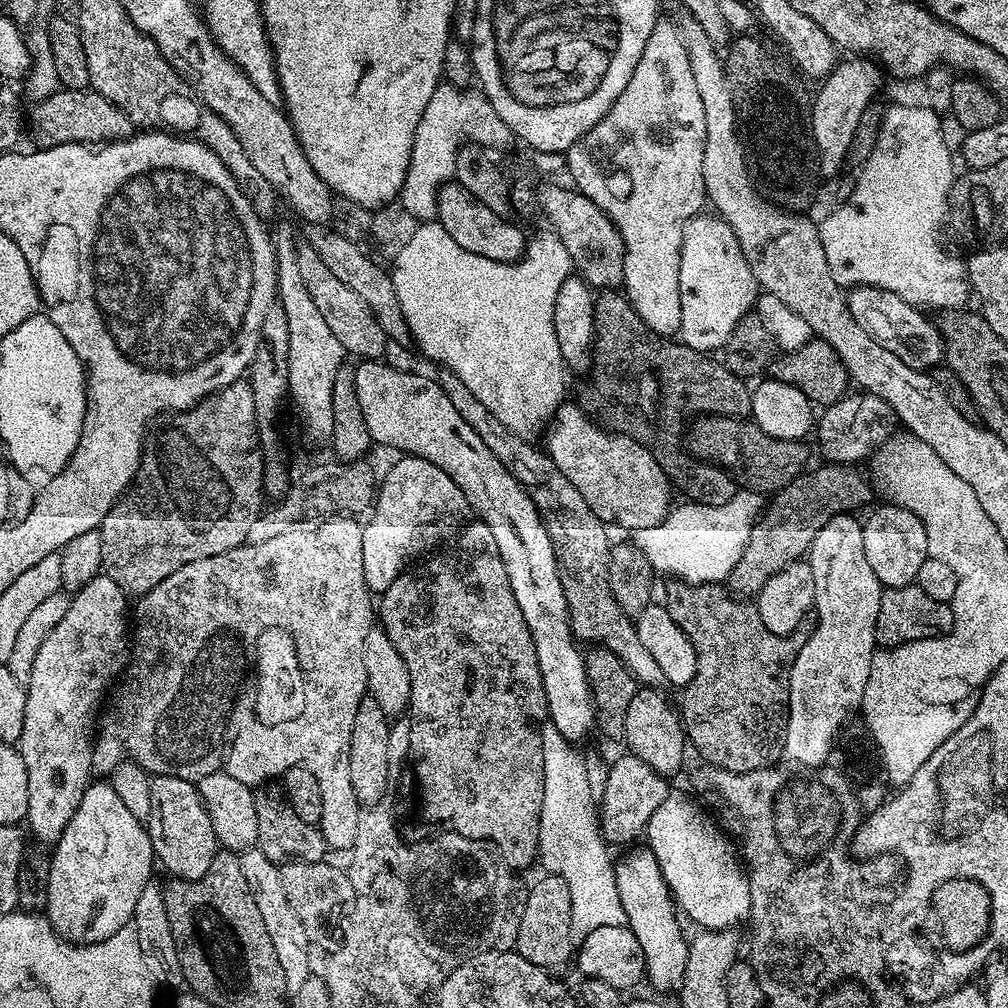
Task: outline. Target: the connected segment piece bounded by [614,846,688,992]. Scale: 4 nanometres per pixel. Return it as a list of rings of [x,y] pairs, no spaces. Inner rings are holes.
[[[641,846],[641,848],[633,847],[631,850],[633,852],[628,852],[625,854],[621,860],[617,859],[615,861],[614,867],[616,870],[616,885],[618,886],[618,898],[622,902],[622,910],[624,911],[624,918],[626,921],[626,925],[630,931],[633,932],[634,937],[638,938],[638,943],[641,947],[642,954],[645,955],[645,970],[646,970],[646,980],[649,984],[652,983],[654,987],[661,988],[662,991],[668,992],[671,990],[679,989],[680,983],[682,982],[682,978],[684,977],[684,971],[686,970],[686,958],[688,957],[688,940],[686,939],[686,935],[684,936],[684,932],[680,929],[680,924],[676,921],[676,916],[678,917],[678,909],[672,898],[672,891],[669,890],[667,882],[664,880],[664,875],[662,874],[662,870],[658,866],[658,858],[655,854],[652,853],[651,848],[647,846]]]

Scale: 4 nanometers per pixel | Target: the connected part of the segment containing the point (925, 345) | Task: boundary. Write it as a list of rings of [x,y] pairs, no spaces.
[[[869,284],[855,285],[847,293],[846,299],[854,322],[858,322],[858,326],[862,326],[862,330],[866,330],[866,334],[870,334],[874,342],[886,346],[890,354],[902,358],[906,366],[919,372],[928,372],[936,363],[939,365],[943,361],[944,338],[940,335],[940,329],[933,321],[931,324],[916,305],[898,298],[898,294],[890,290],[882,290]]]

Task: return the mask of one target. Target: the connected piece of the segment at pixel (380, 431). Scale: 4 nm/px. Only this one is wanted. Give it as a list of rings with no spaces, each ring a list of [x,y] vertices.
[[[361,359],[355,365],[355,369],[354,390],[358,390],[362,418],[366,418],[366,430],[370,430],[373,441],[377,445],[385,444],[388,448],[397,448],[397,453],[434,462],[438,470],[446,470],[446,474],[454,478],[458,490],[466,494],[466,502],[472,507],[479,523],[490,526],[490,534],[494,534],[494,542],[498,542],[498,554],[502,554],[502,562],[510,578],[510,590],[514,590],[514,598],[518,598],[518,610],[522,610],[522,618],[526,618],[526,626],[530,626],[530,634],[534,638],[534,650],[538,654],[538,670],[542,670],[542,686],[546,690],[550,722],[559,730],[565,741],[576,742],[572,740],[586,739],[596,728],[596,705],[592,703],[592,690],[588,685],[584,652],[576,637],[572,635],[566,594],[562,594],[560,571],[556,565],[550,534],[546,534],[546,526],[540,521],[540,515],[530,494],[526,494],[526,490],[516,481],[514,474],[510,474],[510,470],[506,470],[506,466],[502,466],[502,462],[494,458],[493,452],[485,446],[482,438],[474,434],[474,426],[468,425],[462,414],[454,410],[450,398],[446,398],[442,386],[433,377],[431,380],[420,372],[394,370],[379,359]]]

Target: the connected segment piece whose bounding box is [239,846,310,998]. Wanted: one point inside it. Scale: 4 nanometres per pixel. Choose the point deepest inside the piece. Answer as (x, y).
(291, 942)

